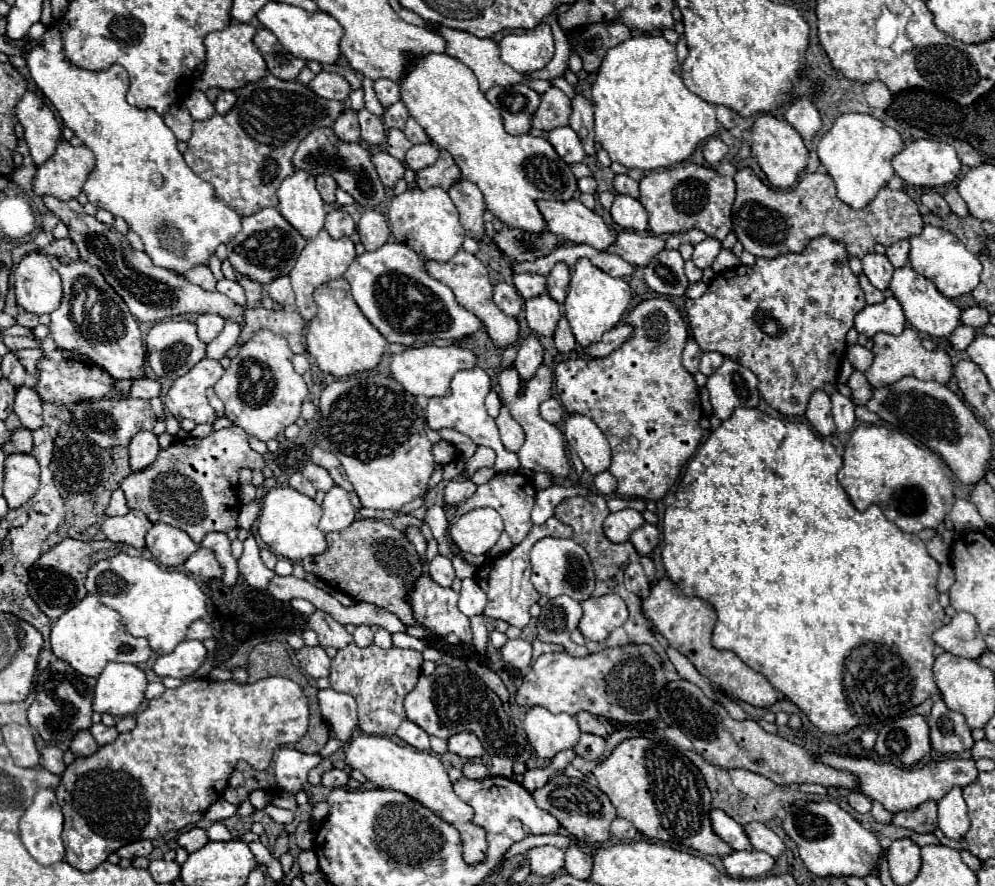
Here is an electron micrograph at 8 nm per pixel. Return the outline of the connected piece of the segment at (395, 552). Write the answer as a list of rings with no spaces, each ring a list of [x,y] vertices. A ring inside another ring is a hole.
[[[356,520],[346,530],[328,532],[326,542],[326,552],[302,560],[306,572],[316,574],[320,580],[332,584],[334,590],[340,590],[358,602],[370,602],[396,614],[408,626],[416,624],[406,594],[422,574],[424,566],[420,562],[418,572],[418,554],[400,530],[386,526],[382,520]]]

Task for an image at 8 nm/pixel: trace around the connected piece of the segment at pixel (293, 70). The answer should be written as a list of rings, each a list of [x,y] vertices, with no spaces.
[[[262,28],[254,36],[254,44],[262,52],[268,70],[280,80],[296,80],[300,70],[306,66],[306,60],[292,56],[270,30]]]

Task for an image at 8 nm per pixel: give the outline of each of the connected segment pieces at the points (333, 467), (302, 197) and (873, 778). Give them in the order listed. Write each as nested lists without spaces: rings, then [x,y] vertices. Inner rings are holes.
[[[316,446],[316,448],[312,448],[312,462],[318,464],[318,466],[324,466],[324,468],[332,474],[334,482],[336,482],[338,486],[342,486],[342,488],[348,490],[350,500],[352,500],[352,506],[354,506],[356,510],[362,508],[360,502],[358,502],[358,496],[356,496],[356,492],[354,492],[354,488],[352,488],[352,484],[346,480],[344,472],[342,472],[342,468],[340,468],[340,462],[336,460],[336,456],[334,456],[332,452],[326,452],[326,450],[322,450],[322,448]]]
[[[296,170],[278,188],[280,214],[306,238],[314,238],[326,218],[324,202],[316,190],[316,180],[304,170]]]
[[[822,752],[816,756],[820,762],[832,766],[834,770],[850,772],[858,780],[858,790],[866,794],[870,800],[878,800],[886,810],[890,812],[902,812],[912,810],[922,802],[936,800],[940,802],[946,792],[950,792],[952,786],[966,786],[972,784],[978,776],[975,761],[962,758],[944,758],[936,762],[928,762],[920,768],[898,768],[892,762],[878,762],[874,758],[864,756],[848,756],[848,754],[836,754],[836,752]]]

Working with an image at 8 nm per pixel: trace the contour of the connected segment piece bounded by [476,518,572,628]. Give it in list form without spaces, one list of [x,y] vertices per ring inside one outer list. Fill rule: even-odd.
[[[550,518],[544,526],[534,526],[528,536],[524,538],[524,542],[520,542],[518,546],[514,546],[510,552],[502,554],[500,558],[494,558],[492,560],[492,566],[488,570],[488,574],[480,574],[476,576],[476,580],[480,582],[480,586],[486,590],[486,596],[488,596],[488,604],[484,608],[484,616],[488,618],[496,618],[496,620],[506,620],[510,626],[518,626],[518,628],[524,628],[528,622],[530,622],[530,606],[536,604],[540,600],[540,594],[538,590],[532,586],[530,582],[530,574],[532,574],[532,568],[530,568],[530,558],[528,558],[528,552],[530,548],[544,536],[558,536],[558,538],[570,538],[572,536],[572,528],[570,526],[564,526],[562,522],[558,522],[556,518]]]

